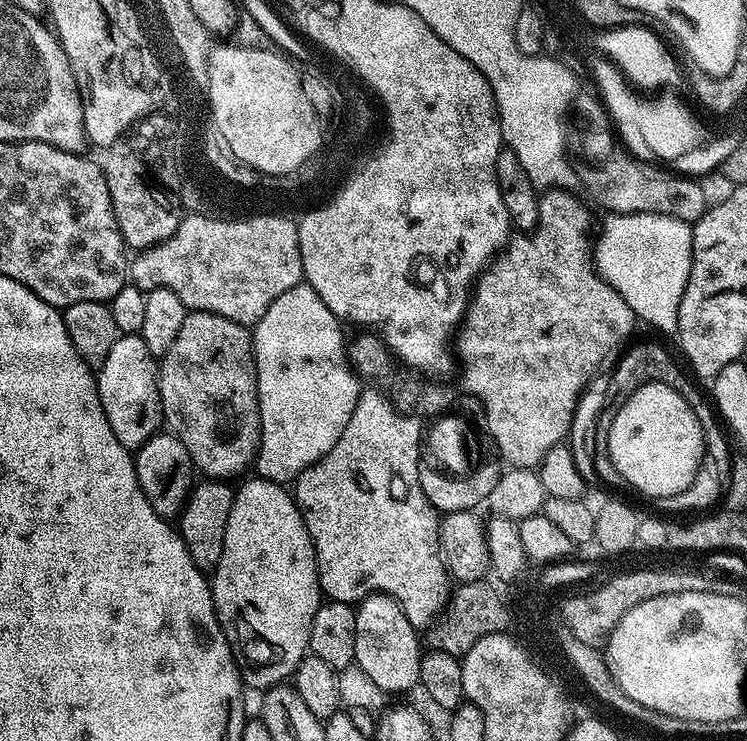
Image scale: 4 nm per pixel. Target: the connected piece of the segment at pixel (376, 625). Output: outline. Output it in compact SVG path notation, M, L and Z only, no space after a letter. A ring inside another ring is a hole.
M373 594L359 601L356 608L356 658L354 663L366 672L368 678L385 694L406 694L420 683L422 647L418 629L410 626L406 614L391 596Z

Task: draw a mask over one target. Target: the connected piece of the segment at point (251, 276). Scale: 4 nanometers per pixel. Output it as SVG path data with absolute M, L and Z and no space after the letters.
M185 215L178 230L174 230L170 238L131 257L130 280L145 293L155 288L174 290L174 294L178 294L178 298L182 298L185 306L193 312L213 312L222 318L230 318L230 322L255 326L262 314L266 314L273 295L282 293L282 282L276 282L276 260L278 264L282 264L282 260L288 260L286 250L302 250L292 246L302 246L302 236L297 225L287 216L280 218L278 226L276 220L248 220L248 224L222 224L213 223L212 220L191 219Z

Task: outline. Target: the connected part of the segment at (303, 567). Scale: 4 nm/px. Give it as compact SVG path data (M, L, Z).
M251 479L240 489L235 489L230 514L226 518L222 558L216 571L211 573L210 587L220 629L232 647L232 659L236 661L243 683L249 689L267 690L275 684L285 683L309 651L310 626L314 614L320 609L322 593L316 551L293 493L285 485L272 480Z

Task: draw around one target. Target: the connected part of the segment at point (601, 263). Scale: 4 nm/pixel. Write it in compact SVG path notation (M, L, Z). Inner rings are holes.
M612 214L607 217L604 224L604 233L594 244L594 263L596 271L602 279L630 306L630 310L636 316L637 321L649 324L660 332L675 333L678 326L678 306L682 302L682 294L686 290L686 282L690 278L690 266L692 265L692 224L686 220L670 218L662 214L630 214L622 216Z

